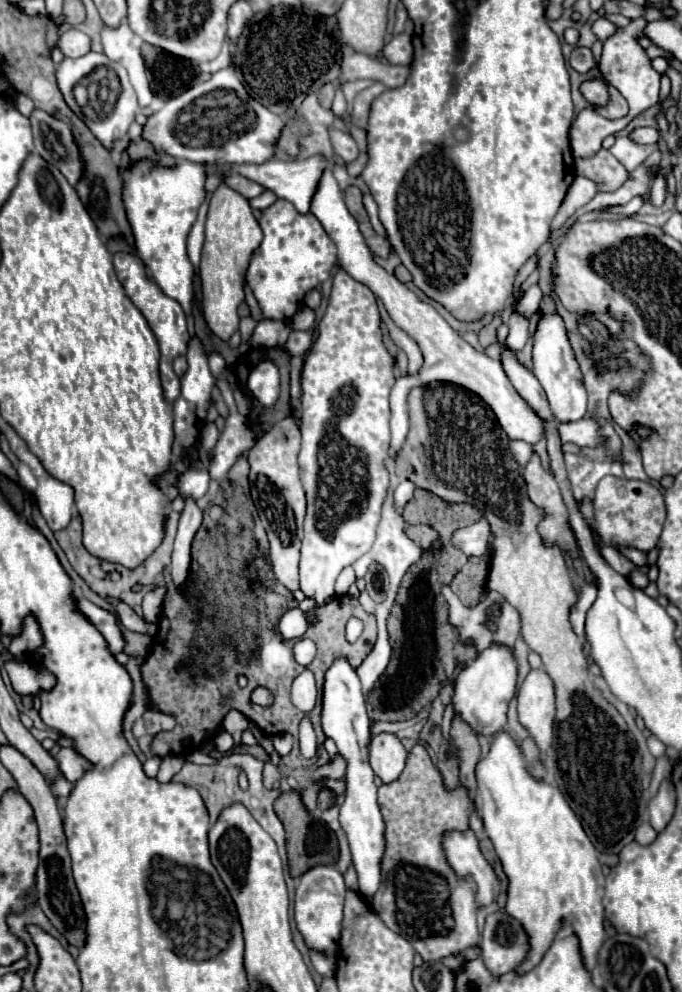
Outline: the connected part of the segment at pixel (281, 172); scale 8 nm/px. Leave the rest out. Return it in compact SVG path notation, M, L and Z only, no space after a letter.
M313 155L309 159L303 159L303 161L281 161L281 159L271 159L259 167L255 165L231 165L239 175L247 177L247 179L253 179L257 183L261 183L265 189L273 191L279 199L287 199L295 205L295 209L299 213L309 213L311 209L311 199L313 195L317 193L317 187L319 187L319 181L321 181L321 175L325 169L333 167L333 161L327 159L325 155Z

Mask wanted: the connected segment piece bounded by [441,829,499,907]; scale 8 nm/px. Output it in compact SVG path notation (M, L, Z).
M473 829L447 831L441 841L447 865L457 877L473 877L477 883L475 903L477 907L491 905L499 895L499 877L493 865L483 857L479 841Z

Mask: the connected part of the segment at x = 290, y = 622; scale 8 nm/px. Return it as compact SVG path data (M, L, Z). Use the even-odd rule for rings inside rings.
M299 607L287 611L279 621L279 632L284 639L301 638L305 631L307 631L307 621Z

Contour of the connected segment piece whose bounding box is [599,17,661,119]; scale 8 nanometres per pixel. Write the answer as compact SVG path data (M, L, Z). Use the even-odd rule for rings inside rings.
M643 17L631 21L627 27L619 29L613 37L609 37L603 43L603 55L601 55L601 63L599 63L599 71L603 73L603 77L621 91L621 95L627 99L629 103L629 113L633 119L655 107L659 103L659 81L661 75L649 65L649 59L645 55L645 49L637 43L637 37L643 35L643 23L647 23Z

